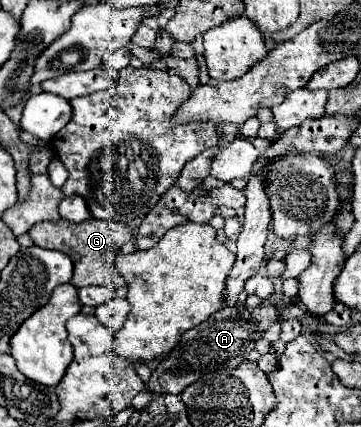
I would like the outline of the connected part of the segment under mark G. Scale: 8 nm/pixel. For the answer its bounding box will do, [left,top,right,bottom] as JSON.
[29,219,133,289]

